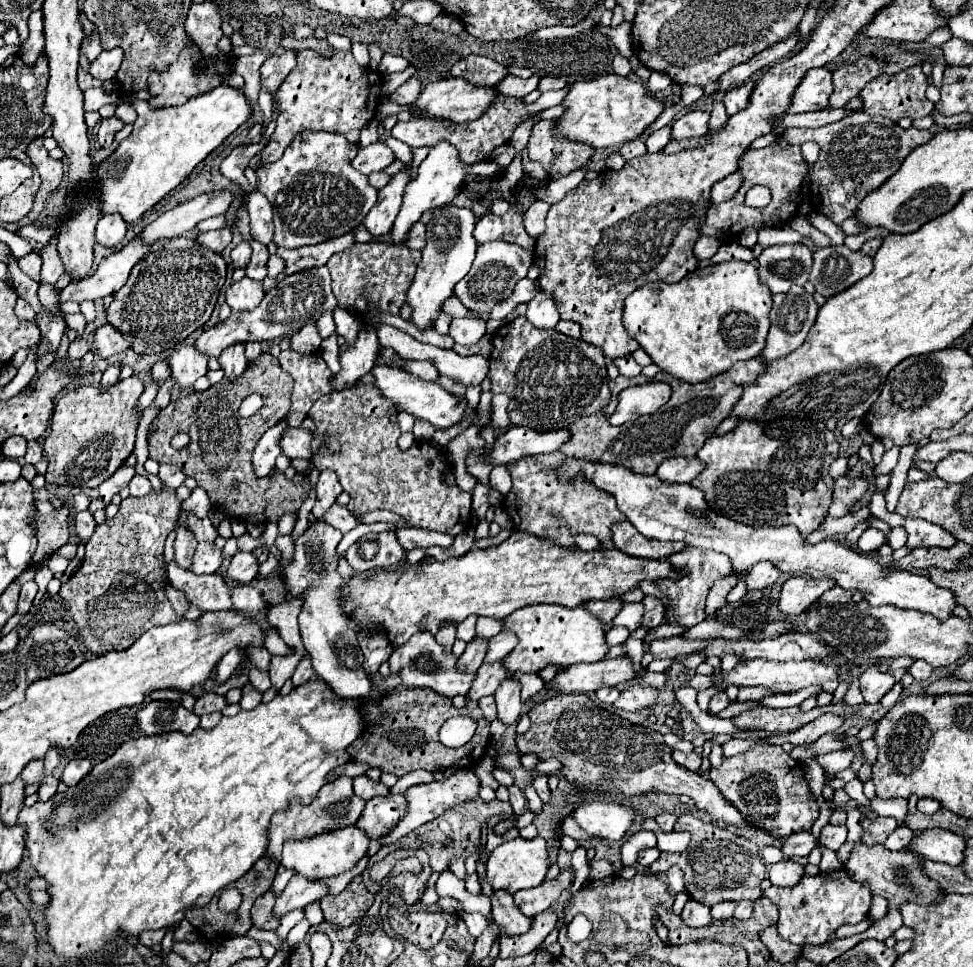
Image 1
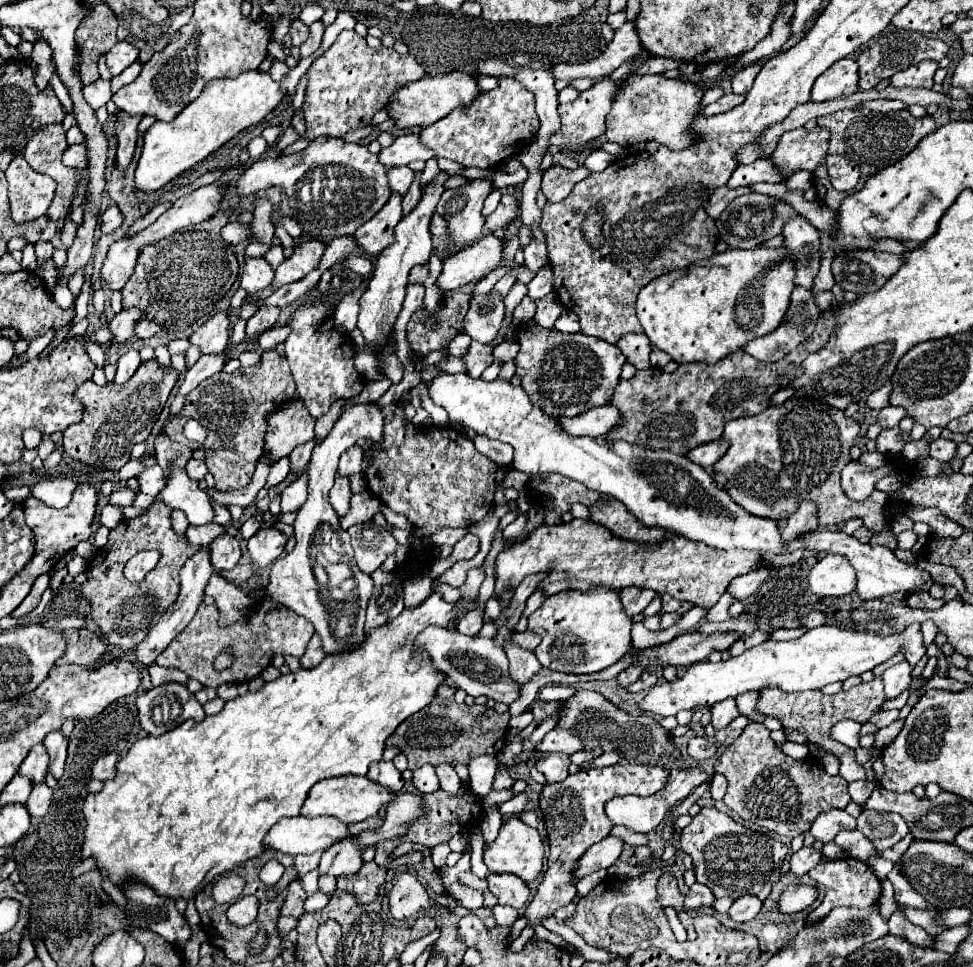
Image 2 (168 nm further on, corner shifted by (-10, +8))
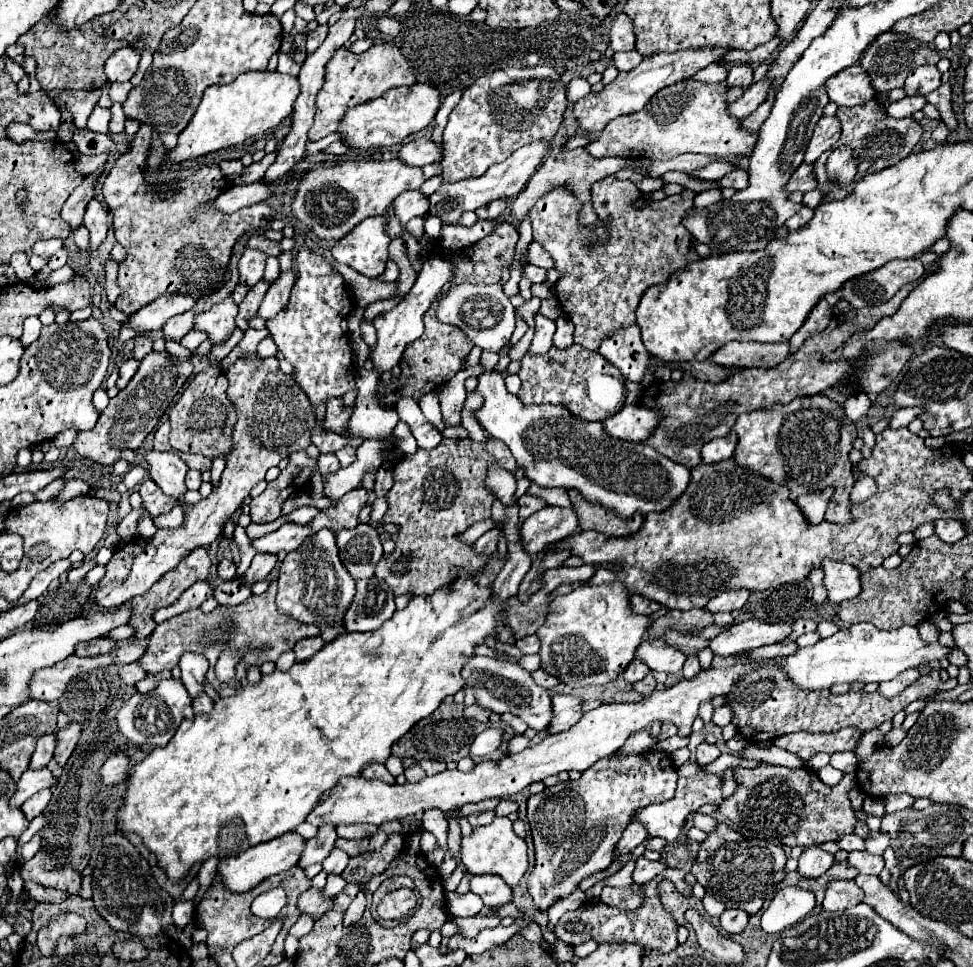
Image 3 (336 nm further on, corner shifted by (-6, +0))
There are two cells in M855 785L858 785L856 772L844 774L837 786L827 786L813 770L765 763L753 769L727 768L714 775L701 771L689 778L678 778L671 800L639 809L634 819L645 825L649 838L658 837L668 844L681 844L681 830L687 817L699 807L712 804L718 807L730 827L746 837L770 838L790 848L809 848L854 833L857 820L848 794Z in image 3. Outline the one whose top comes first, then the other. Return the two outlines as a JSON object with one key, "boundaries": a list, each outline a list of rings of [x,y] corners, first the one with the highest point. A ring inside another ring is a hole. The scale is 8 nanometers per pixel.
{"boundaries":[[[[765,763],[753,769],[737,767],[734,776],[740,785],[718,809],[728,825],[746,837],[770,838],[790,848],[809,848],[854,833],[857,820],[848,794],[858,785],[856,772],[844,774],[837,786],[827,786],[807,768],[791,769]]],[[[727,768],[725,772],[719,774],[710,774],[701,771],[698,774],[689,776],[689,778],[678,778],[678,786],[675,795],[671,800],[659,804],[651,804],[638,810],[634,817],[648,830],[648,837],[663,838],[668,844],[681,844],[681,830],[687,822],[687,817],[691,813],[699,810],[699,807],[705,804],[712,804],[717,807],[730,798],[740,785],[740,781],[735,779],[734,769]]]]}

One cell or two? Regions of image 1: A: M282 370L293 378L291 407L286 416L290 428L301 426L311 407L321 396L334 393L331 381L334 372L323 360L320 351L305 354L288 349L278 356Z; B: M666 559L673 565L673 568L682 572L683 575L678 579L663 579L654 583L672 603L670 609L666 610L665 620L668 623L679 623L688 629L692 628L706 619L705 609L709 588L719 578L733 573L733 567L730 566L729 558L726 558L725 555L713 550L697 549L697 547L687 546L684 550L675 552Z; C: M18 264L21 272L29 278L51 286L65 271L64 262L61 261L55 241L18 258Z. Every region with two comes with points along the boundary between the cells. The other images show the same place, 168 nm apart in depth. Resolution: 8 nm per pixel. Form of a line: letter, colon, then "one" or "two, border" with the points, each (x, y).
A: one
B: one
C: two, border (39, 250), (41, 259), (39, 280)

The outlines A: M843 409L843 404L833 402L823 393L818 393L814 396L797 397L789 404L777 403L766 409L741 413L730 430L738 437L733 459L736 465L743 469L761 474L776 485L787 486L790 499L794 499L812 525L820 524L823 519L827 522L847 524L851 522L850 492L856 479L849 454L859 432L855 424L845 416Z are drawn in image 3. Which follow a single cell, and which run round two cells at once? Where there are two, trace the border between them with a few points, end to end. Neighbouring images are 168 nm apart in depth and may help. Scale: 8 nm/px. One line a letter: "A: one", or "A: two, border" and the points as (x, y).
A: two, border (793, 498), (801, 493), (816, 492), (829, 487), (832, 492), (824, 518)

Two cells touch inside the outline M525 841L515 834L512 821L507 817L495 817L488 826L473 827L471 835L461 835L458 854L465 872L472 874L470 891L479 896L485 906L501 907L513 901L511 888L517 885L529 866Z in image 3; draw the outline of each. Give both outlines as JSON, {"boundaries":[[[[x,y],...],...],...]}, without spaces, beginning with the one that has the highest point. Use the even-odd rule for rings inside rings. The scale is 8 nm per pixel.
{"boundaries":[[[[495,817],[488,826],[472,828],[471,835],[461,835],[460,851],[461,863],[465,872],[472,875],[493,874],[501,877],[509,886],[516,886],[527,872],[528,847],[526,840],[513,831],[513,824],[509,818]]],[[[493,874],[472,875],[470,879],[470,891],[479,896],[488,907],[501,907],[512,902],[514,897],[511,888],[501,877]]]]}

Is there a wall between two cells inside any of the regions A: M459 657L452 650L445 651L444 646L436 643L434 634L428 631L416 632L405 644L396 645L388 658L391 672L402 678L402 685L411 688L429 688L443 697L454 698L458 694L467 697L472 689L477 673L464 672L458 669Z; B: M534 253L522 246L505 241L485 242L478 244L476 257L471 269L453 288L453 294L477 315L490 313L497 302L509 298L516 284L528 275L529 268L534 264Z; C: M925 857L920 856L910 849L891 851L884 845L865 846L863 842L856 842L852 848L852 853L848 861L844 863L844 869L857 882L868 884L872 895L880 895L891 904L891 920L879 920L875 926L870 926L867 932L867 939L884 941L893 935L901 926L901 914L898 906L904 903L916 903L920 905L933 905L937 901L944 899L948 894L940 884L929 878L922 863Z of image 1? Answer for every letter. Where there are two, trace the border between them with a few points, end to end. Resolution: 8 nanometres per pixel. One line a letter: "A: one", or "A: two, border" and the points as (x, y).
A: one
B: one
C: one

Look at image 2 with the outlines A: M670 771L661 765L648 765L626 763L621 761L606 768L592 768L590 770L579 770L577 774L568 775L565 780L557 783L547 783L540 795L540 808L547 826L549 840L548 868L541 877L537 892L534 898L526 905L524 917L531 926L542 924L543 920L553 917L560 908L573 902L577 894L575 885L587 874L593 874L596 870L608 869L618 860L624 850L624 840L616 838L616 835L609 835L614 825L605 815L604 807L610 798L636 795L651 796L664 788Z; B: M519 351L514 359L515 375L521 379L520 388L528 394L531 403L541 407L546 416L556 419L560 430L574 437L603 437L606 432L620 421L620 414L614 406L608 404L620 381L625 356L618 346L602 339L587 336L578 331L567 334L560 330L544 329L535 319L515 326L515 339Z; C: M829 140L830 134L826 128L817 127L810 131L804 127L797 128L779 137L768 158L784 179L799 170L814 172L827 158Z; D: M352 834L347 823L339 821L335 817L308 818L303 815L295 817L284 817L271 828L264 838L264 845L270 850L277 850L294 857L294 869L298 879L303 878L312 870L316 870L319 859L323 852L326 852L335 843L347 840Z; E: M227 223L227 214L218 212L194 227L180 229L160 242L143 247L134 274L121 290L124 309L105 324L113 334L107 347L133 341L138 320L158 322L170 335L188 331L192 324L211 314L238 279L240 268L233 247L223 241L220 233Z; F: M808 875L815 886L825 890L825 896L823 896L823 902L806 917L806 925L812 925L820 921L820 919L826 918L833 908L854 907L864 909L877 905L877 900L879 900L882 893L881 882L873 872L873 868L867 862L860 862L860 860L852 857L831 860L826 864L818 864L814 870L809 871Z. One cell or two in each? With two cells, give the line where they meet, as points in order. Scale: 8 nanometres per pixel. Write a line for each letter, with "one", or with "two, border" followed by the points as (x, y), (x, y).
A: two, border (608, 835), (594, 843), (577, 860), (572, 873), (574, 885)
B: two, border (607, 403), (591, 407), (574, 416), (562, 416), (556, 419)
C: one
D: two, border (322, 852), (315, 851), (313, 853), (293, 856)
E: two, border (124, 309), (136, 307), (144, 313), (146, 318)
F: one

